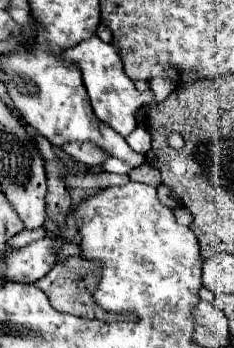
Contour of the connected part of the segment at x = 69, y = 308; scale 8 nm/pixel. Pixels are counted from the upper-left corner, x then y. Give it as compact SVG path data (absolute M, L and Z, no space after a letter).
M68 257L64 263L56 263L46 273L46 277L38 279L34 285L46 293L46 297L50 299L50 305L56 311L64 311L64 313L72 313L72 315L80 315L80 317L90 317L90 319L112 321L114 315L104 313L92 299L92 291L98 283L98 277L100 277L98 265L92 265L90 261L86 261L82 257Z

